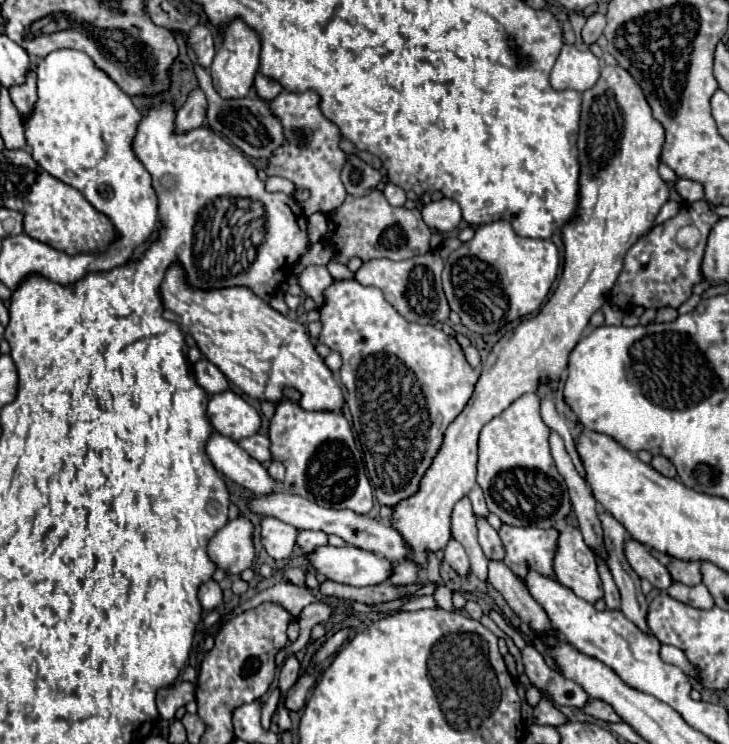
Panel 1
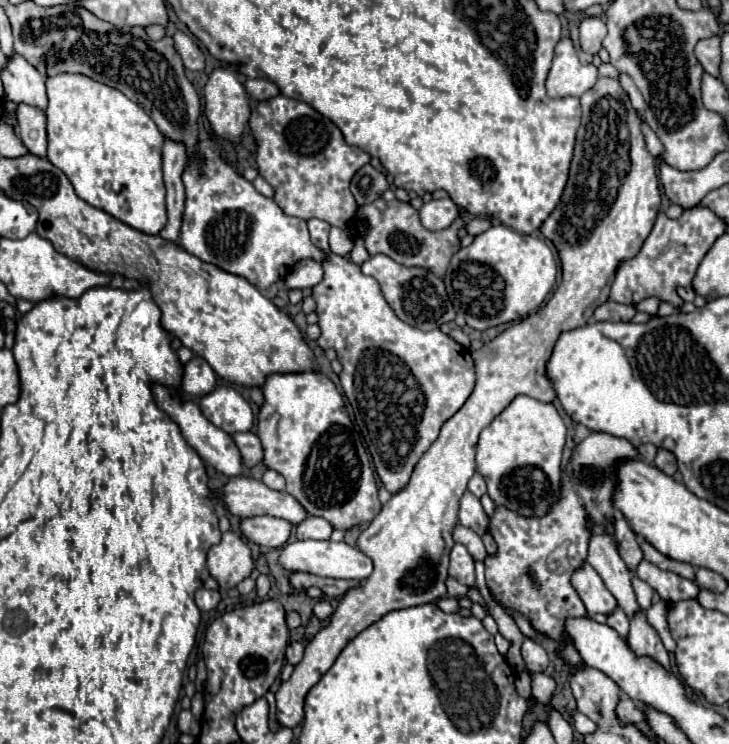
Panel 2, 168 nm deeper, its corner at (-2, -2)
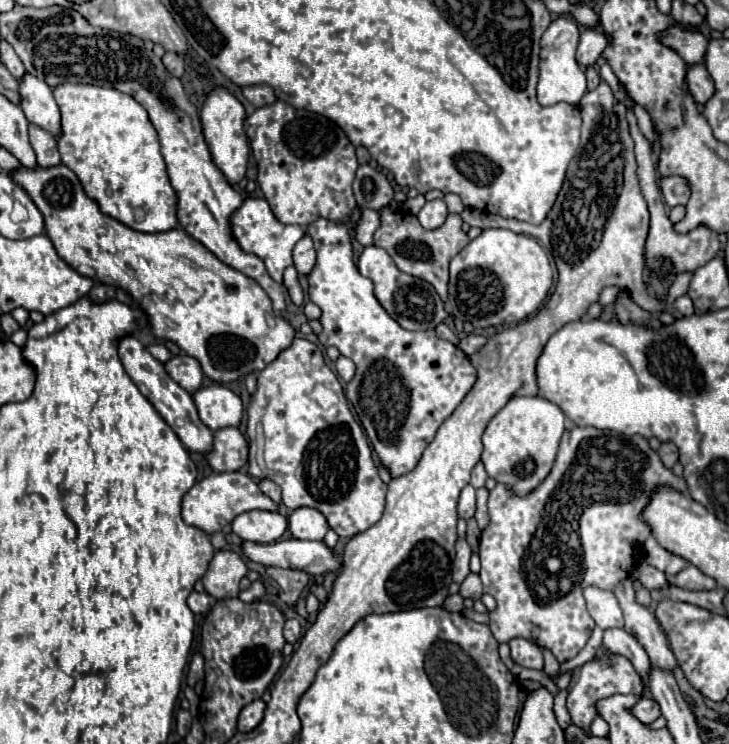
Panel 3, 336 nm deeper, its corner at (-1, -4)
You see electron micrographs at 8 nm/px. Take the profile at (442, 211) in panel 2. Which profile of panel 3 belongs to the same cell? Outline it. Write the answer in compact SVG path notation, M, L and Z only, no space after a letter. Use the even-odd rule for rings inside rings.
M431 200L431 202L427 202L427 204L419 210L417 218L419 218L419 222L421 222L423 228L435 230L435 228L439 228L439 226L445 222L447 214L449 214L449 212L447 212L447 206L445 206L443 200Z

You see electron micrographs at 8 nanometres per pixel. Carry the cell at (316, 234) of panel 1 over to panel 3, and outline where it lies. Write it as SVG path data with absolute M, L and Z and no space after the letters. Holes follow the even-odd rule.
M355 208L355 212L345 222L331 222L319 218L307 226L307 232L313 238L317 252L317 262L309 274L309 298L323 310L323 332L319 334L319 342L323 346L337 346L339 352L351 358L357 366L357 374L347 384L345 394L349 402L355 406L379 460L391 470L391 476L397 478L411 472L417 466L423 450L435 438L437 428L453 414L453 410L461 404L465 394L473 388L477 380L477 370L455 344L437 338L435 330L405 330L383 310L383 306L373 294L373 282L361 276L353 262L353 244L349 228L355 228L359 218L361 210Z

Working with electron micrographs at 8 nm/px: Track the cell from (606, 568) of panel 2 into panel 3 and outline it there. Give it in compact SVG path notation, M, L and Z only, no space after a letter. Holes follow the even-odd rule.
M623 580L615 588L615 596L619 600L619 606L625 616L625 630L637 638L637 642L645 648L645 652L651 658L651 664L659 670L673 672L679 664L669 648L669 642L665 634L661 632L661 626L657 624L655 616L641 604L635 602L635 590L631 580Z

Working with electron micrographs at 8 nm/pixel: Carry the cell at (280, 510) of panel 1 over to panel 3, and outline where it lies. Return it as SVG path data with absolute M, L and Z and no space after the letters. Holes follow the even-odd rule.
M221 472L221 474L211 474L199 482L195 482L187 494L183 496L181 502L181 516L187 524L203 530L205 534L219 532L225 524L233 522L235 516L249 512L249 510L277 510L277 504L267 498L257 482L243 472Z

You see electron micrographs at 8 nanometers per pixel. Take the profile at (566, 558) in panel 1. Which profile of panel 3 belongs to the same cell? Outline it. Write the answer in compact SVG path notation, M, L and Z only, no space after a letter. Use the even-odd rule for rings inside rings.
M589 586L583 590L583 594L587 610L599 628L623 628L623 614L613 592Z

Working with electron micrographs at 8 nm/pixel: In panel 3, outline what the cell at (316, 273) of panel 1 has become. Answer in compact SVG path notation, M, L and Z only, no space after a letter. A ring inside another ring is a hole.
M305 234L293 248L293 264L299 274L309 274L315 266L315 248L311 236Z

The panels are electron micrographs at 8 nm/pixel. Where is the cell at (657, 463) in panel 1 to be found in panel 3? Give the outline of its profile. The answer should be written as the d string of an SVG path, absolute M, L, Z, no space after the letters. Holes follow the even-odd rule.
M663 442L663 444L661 444L661 448L659 448L659 456L661 456L663 464L665 464L667 468L671 468L671 466L677 462L677 458L679 458L677 446L675 446L675 444L671 444L671 442Z

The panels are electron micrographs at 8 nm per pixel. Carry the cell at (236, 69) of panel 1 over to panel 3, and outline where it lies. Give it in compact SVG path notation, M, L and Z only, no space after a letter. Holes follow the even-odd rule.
M213 88L213 92L207 96L203 110L201 110L201 124L203 124L205 142L209 146L213 162L223 172L229 184L241 182L245 176L245 168L247 168L249 142L243 130L243 120L245 120L245 110L241 102L233 94L229 94L225 88Z

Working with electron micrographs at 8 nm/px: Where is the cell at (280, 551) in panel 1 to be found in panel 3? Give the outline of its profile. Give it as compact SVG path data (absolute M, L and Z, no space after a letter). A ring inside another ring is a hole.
M251 510L239 514L233 522L233 532L251 542L259 544L271 544L281 538L281 534L287 528L287 518L279 512L267 512L267 510Z

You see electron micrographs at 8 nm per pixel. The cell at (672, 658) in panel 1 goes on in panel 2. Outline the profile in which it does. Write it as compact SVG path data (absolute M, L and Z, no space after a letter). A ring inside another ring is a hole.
M660 600L656 604L652 604L648 610L646 610L646 618L648 622L656 628L656 632L660 634L662 642L664 642L664 648L674 654L676 652L676 642L672 640L670 636L670 630L668 630L668 624L666 624L666 602Z

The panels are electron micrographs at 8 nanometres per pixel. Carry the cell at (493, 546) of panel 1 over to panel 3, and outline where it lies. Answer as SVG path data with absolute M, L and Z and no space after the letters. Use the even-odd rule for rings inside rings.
M467 484L467 486L461 490L459 504L457 504L457 512L459 512L459 516L465 518L465 520L473 518L473 514L475 514L475 488L471 488L471 484Z

